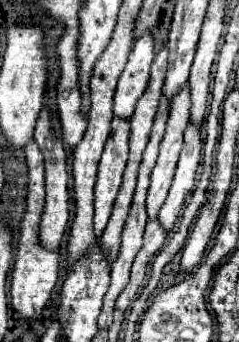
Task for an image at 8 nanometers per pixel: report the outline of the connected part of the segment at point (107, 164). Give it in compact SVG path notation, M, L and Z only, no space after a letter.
M113 119L111 135L105 143L95 183L95 217L93 217L95 237L101 237L103 229L107 227L117 191L121 187L123 169L127 165L127 141L129 141L129 123Z

